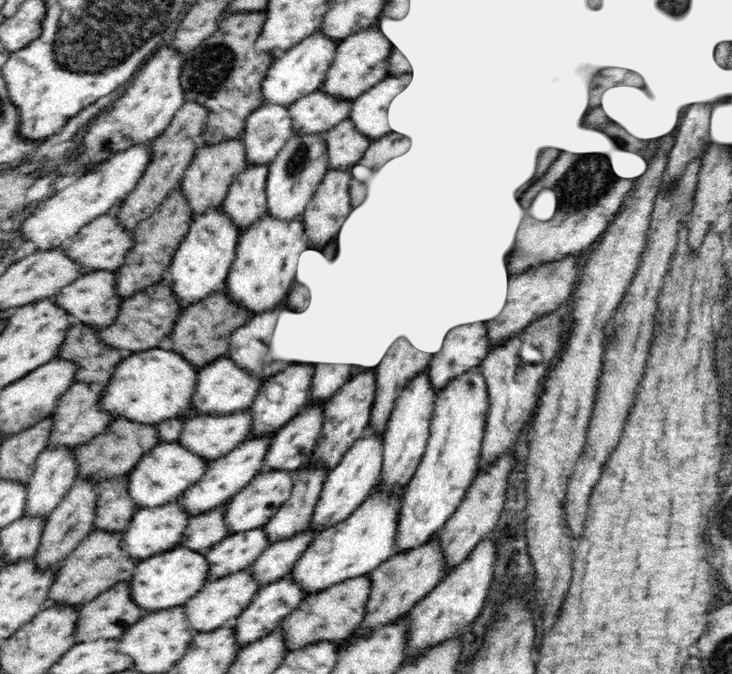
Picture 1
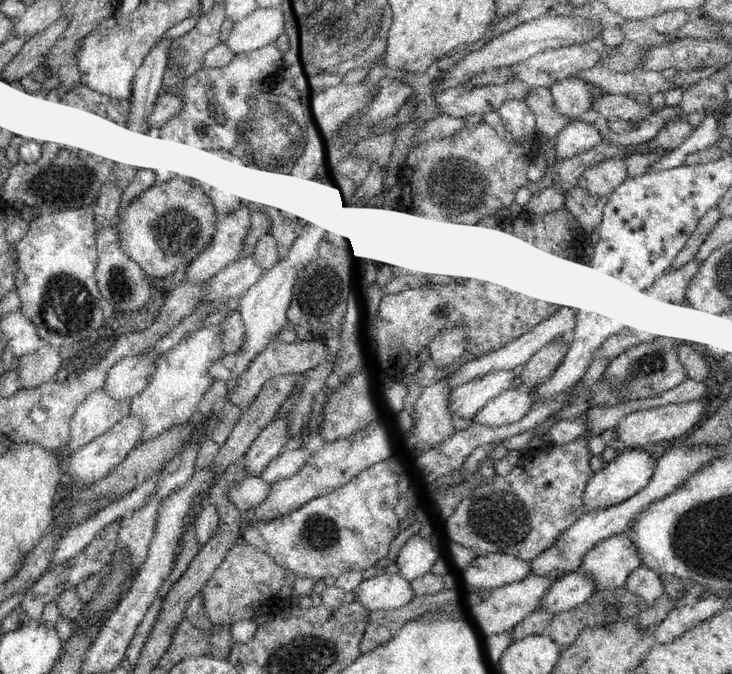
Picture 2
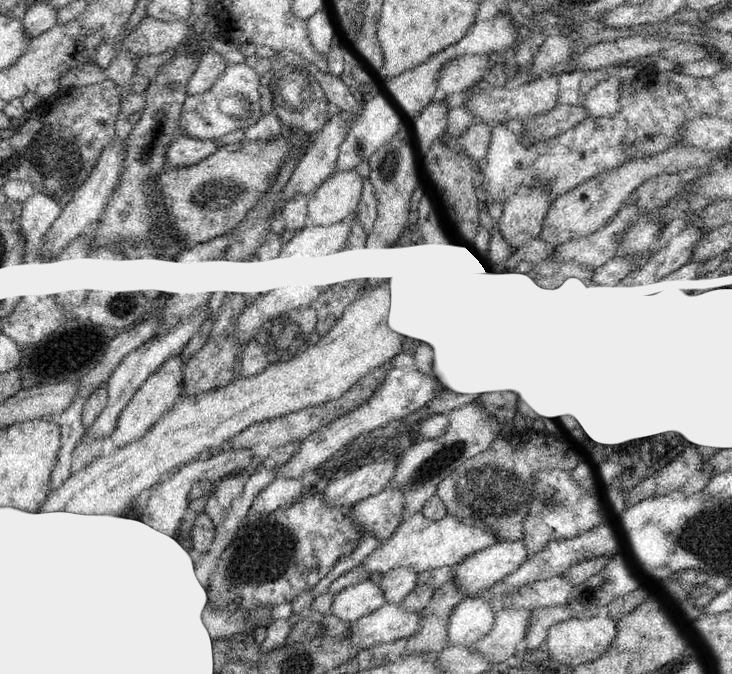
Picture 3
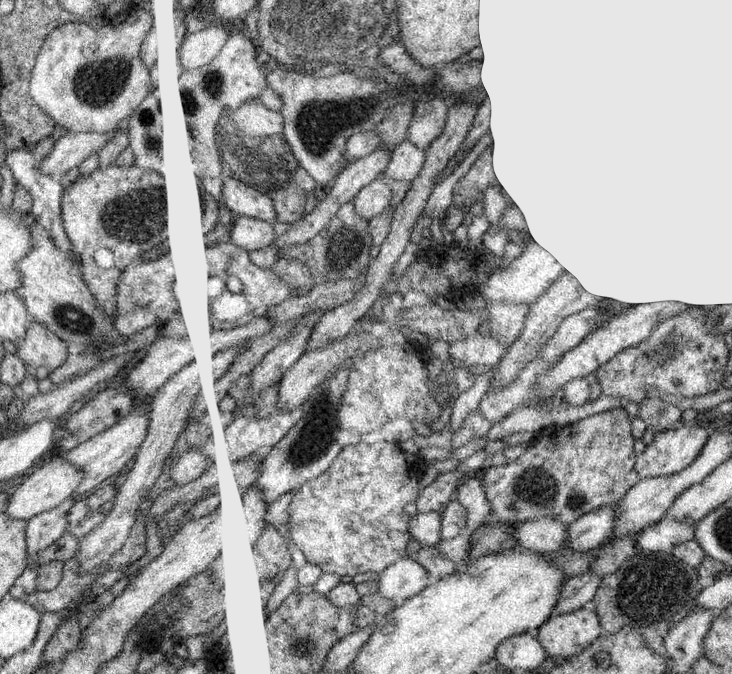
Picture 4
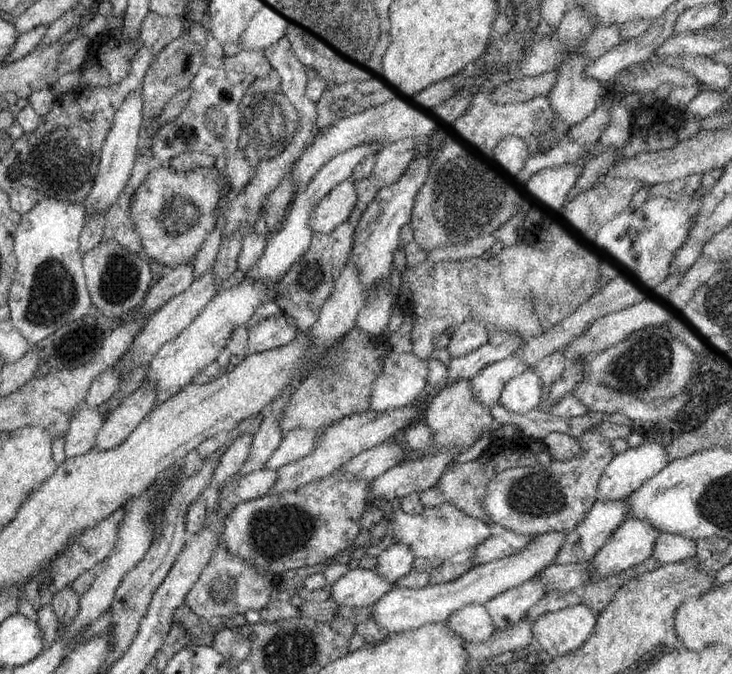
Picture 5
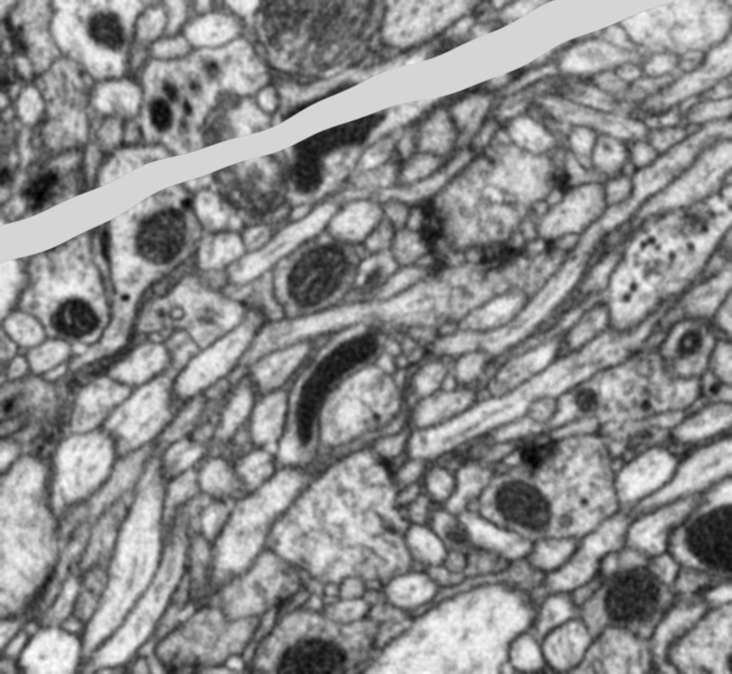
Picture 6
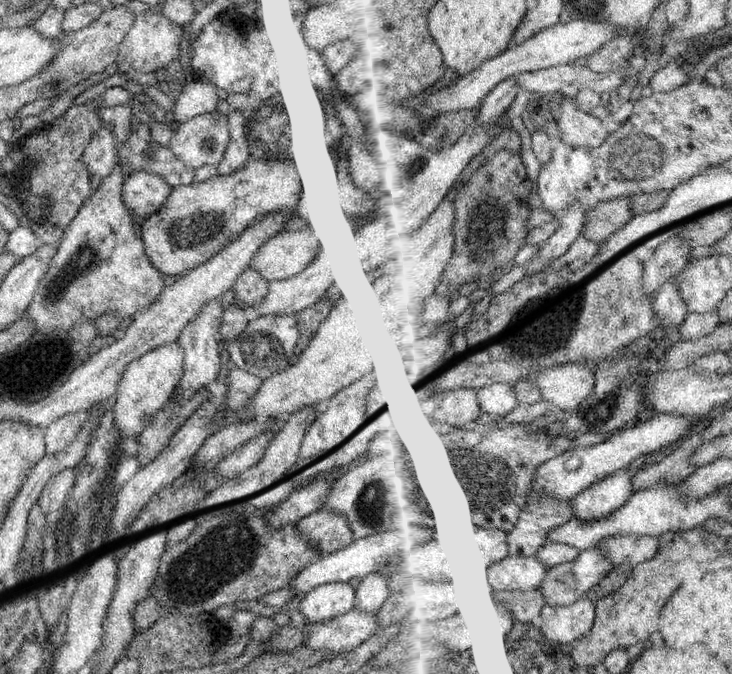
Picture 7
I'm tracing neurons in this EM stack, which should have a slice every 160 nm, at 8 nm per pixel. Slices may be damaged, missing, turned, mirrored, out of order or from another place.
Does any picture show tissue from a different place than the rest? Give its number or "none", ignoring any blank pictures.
1

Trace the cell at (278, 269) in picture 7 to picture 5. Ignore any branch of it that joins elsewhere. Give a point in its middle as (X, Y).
(337, 206)

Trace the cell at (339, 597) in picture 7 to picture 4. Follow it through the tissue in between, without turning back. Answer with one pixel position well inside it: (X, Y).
(401, 580)

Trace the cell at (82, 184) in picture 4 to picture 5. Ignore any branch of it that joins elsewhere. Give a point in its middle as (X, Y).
(176, 212)

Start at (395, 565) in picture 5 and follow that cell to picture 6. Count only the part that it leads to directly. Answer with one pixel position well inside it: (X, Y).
(427, 549)

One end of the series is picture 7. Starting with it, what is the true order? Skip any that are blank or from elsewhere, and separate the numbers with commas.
7, 3, 5, 2, 6, 4

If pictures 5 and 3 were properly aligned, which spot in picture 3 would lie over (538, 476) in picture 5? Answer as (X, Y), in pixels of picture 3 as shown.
(554, 478)

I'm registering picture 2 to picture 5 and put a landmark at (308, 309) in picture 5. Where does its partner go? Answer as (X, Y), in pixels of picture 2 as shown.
(316, 330)

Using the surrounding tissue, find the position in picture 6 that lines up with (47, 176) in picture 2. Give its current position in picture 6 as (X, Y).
(41, 121)

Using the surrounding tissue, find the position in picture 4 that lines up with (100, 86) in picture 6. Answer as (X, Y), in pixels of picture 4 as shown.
(87, 137)

